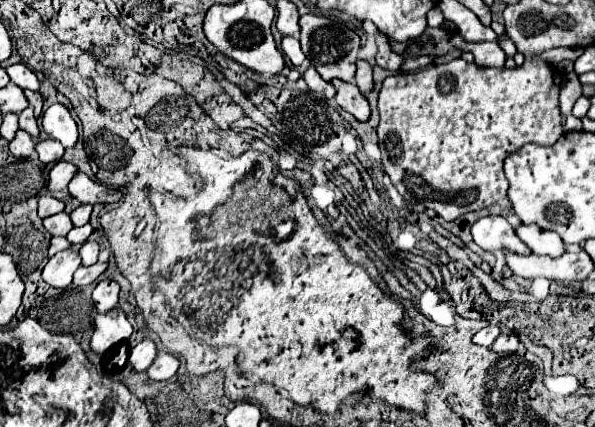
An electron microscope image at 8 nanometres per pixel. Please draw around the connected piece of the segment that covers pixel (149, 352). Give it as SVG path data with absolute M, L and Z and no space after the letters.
M141 340L131 352L129 352L129 366L133 366L137 372L143 372L151 366L151 362L157 356L157 346L151 340Z

